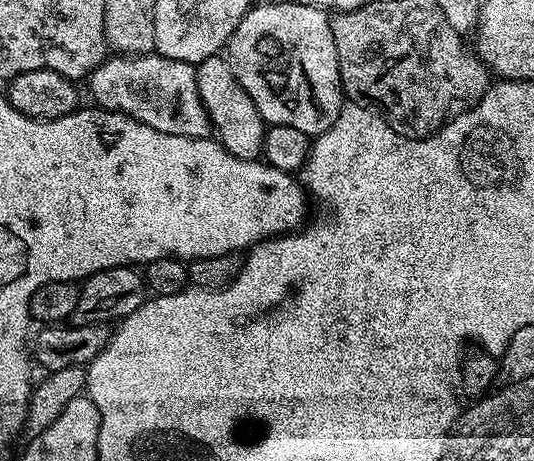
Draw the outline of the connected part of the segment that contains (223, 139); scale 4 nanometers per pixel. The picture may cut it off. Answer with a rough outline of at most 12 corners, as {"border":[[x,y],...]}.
{"border":[[221,54],[197,64],[217,142],[258,159],[267,124]]}

